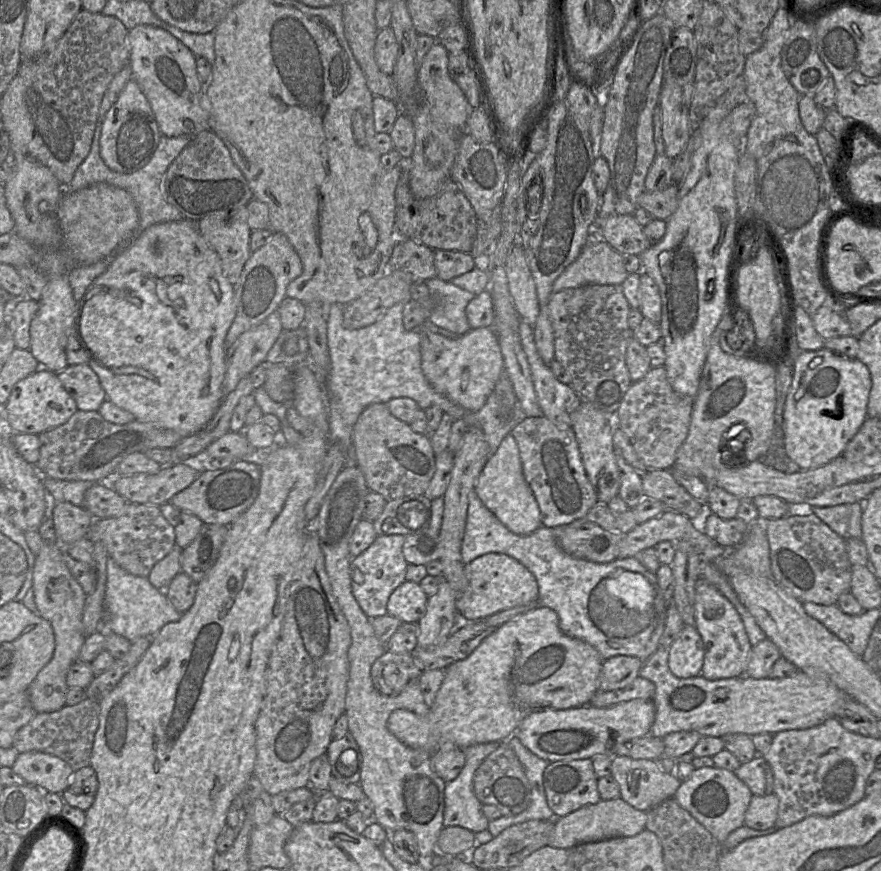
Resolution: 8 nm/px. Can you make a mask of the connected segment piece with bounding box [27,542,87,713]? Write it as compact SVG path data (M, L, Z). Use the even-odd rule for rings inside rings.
M58 543L43 544L35 556L33 568L34 600L39 615L49 621L55 637L55 649L52 659L38 673L27 690L28 698L37 713L54 712L66 705L69 686L67 673L72 664L78 661L85 635L82 623L87 595L73 578L62 558L62 548Z

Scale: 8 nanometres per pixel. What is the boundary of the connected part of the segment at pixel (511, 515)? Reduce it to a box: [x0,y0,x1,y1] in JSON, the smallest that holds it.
[474,433,541,535]

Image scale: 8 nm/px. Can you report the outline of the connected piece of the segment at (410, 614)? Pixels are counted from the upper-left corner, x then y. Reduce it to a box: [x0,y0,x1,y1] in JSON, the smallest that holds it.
[387,580,428,624]

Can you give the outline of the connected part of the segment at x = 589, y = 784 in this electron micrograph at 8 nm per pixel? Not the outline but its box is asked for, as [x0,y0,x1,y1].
[543,758,599,819]

